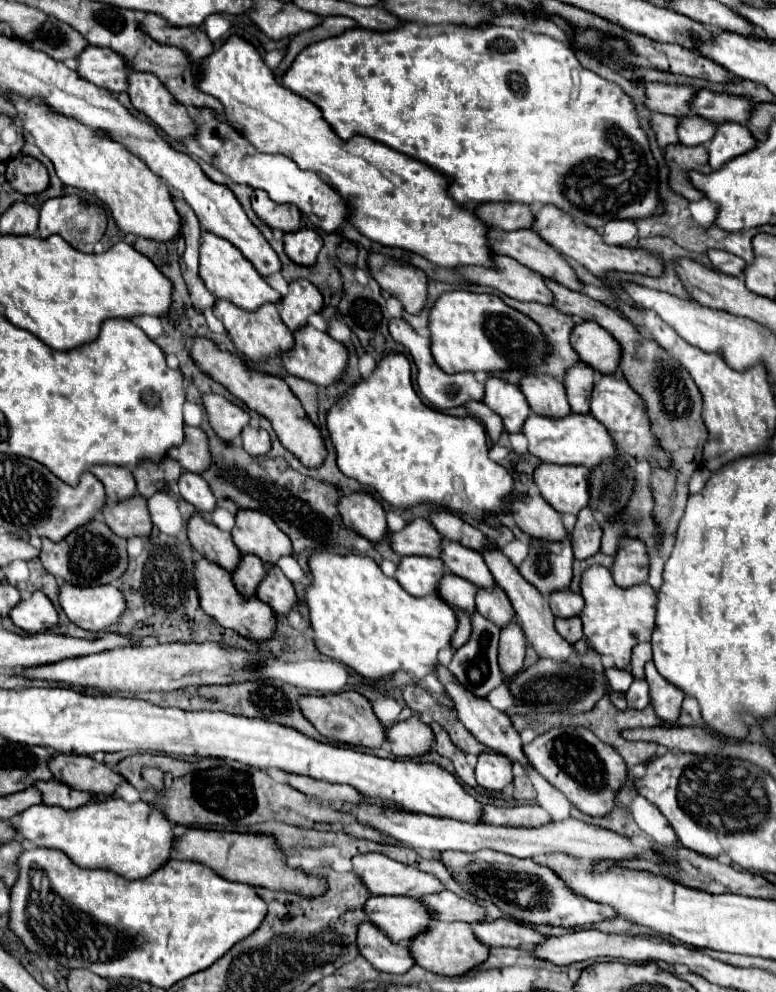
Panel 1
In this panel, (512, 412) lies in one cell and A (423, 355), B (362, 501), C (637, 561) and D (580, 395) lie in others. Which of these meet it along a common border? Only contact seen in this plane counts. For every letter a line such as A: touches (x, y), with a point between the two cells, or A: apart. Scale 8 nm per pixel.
A: touches (484, 391)
B: apart
C: apart
D: apart

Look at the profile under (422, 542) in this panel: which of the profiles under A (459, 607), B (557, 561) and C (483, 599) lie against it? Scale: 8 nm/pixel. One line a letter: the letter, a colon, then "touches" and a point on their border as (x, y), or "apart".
A: apart
B: apart
C: apart

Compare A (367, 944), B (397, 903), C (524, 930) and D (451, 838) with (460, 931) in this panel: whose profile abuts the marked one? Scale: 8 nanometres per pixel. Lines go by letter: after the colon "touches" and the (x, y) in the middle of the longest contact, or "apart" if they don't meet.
A: touches (411, 953)
B: touches (421, 934)
C: touches (478, 938)
D: apart

